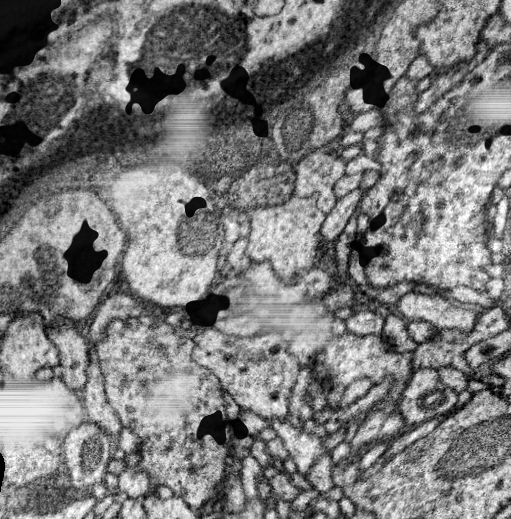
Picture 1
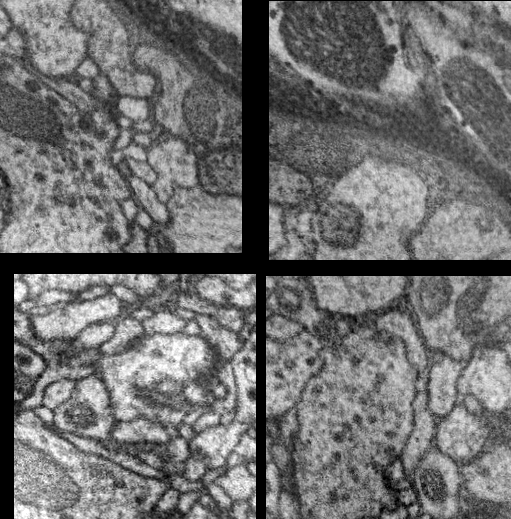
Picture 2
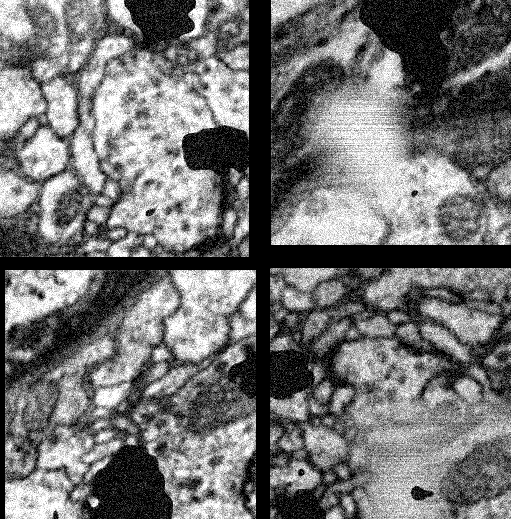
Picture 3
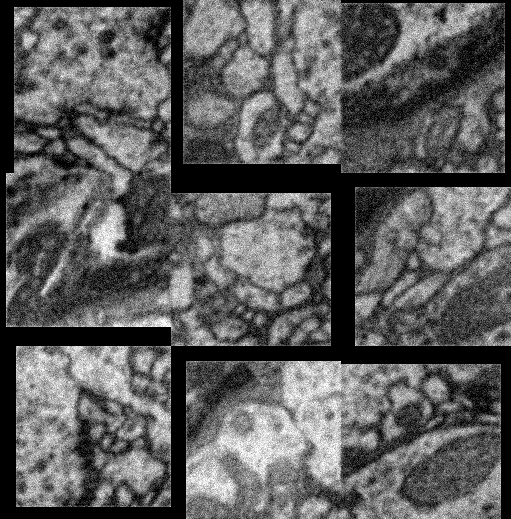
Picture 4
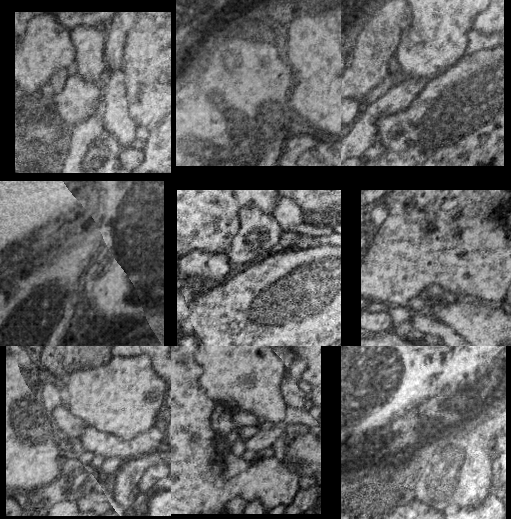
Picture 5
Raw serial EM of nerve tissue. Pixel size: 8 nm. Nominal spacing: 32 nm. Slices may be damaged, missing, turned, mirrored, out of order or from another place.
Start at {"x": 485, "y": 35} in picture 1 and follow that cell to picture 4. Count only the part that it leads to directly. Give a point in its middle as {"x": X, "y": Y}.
{"x": 496, "y": 237}

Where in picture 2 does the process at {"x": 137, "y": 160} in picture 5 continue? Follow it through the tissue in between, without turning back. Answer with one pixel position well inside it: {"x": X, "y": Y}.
{"x": 406, "y": 498}

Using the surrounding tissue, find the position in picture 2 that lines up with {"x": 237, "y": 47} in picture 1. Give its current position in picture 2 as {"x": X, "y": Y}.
{"x": 295, "y": 35}

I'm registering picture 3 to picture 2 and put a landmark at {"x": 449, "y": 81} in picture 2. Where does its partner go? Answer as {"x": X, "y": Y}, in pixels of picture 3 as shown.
{"x": 339, "y": 75}

